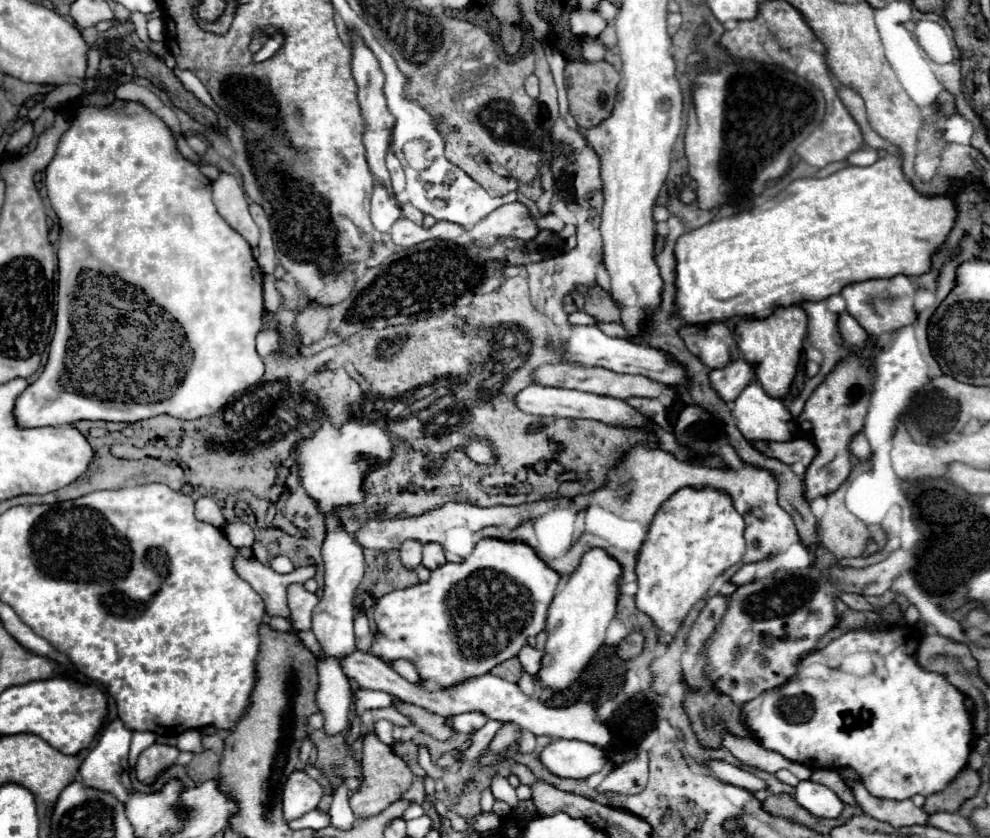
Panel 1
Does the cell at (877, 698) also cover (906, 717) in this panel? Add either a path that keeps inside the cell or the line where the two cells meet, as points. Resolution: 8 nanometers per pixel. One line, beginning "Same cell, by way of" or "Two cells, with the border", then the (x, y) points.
Same cell, by way of (890, 706)

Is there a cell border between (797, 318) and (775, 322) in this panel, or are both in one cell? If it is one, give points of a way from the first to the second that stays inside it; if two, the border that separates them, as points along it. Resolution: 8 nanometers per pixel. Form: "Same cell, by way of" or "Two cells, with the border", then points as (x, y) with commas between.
Same cell, by way of (793, 310)

